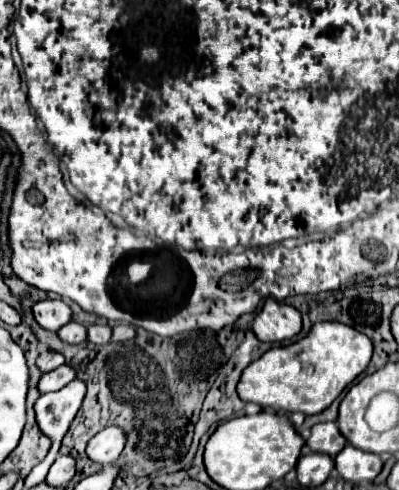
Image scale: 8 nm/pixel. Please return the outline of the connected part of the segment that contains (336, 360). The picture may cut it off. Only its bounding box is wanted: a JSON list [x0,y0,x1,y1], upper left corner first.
[237,321,373,415]

